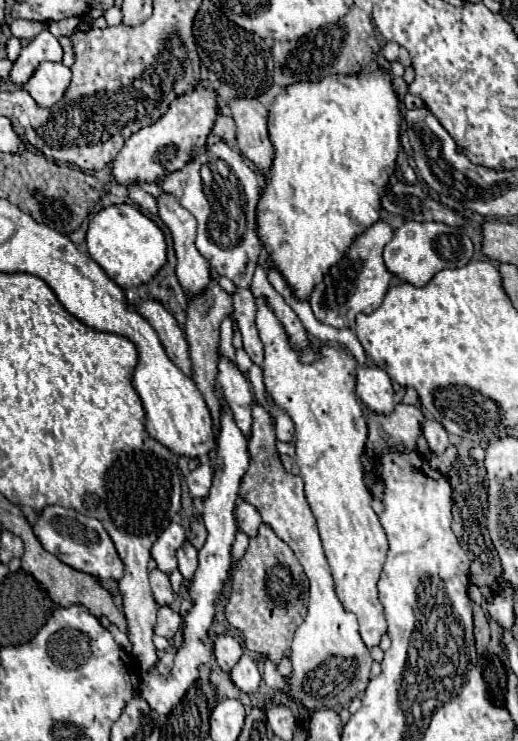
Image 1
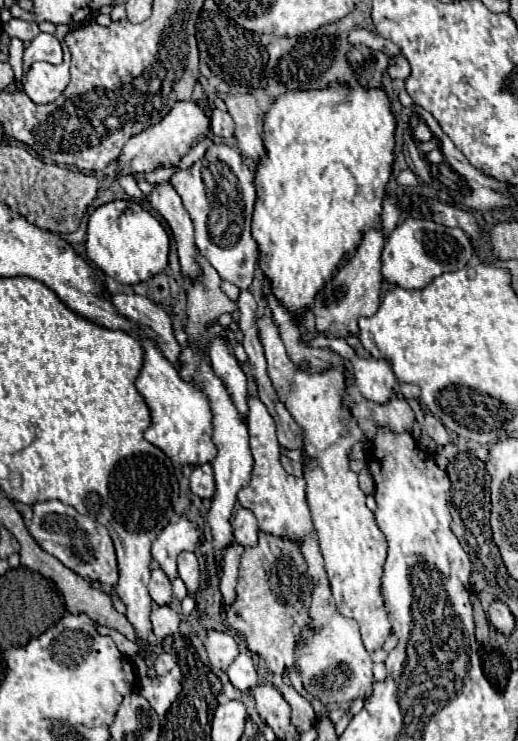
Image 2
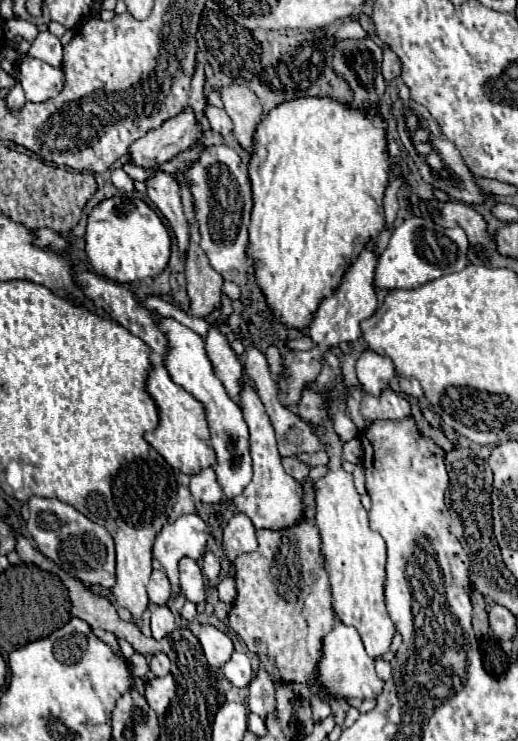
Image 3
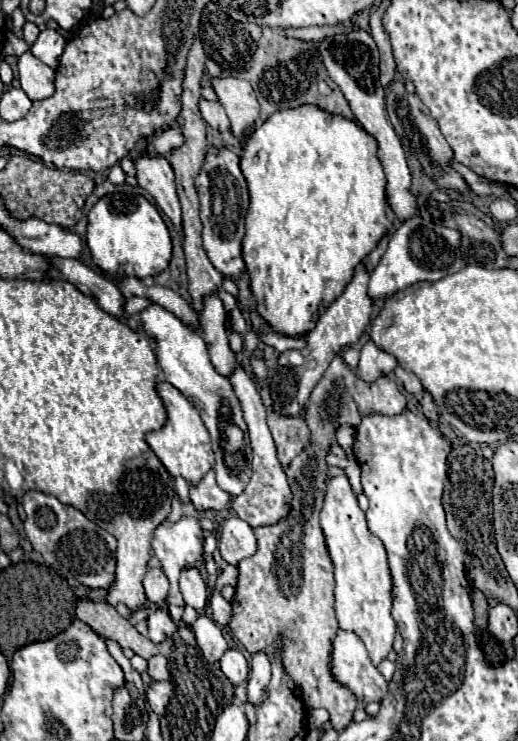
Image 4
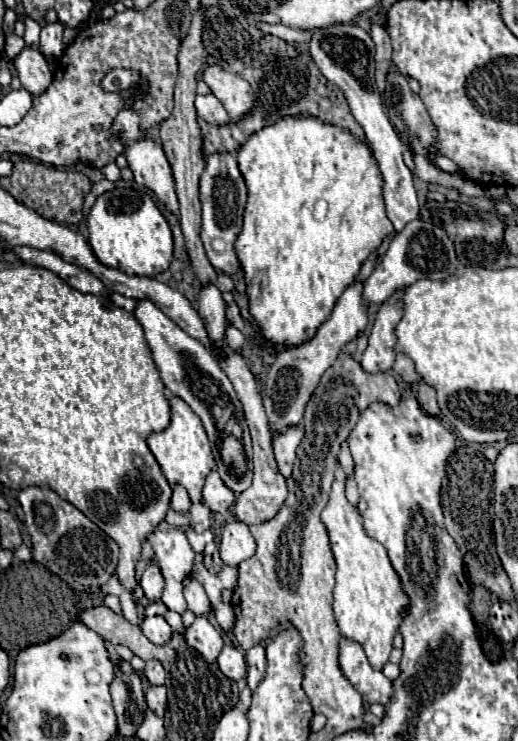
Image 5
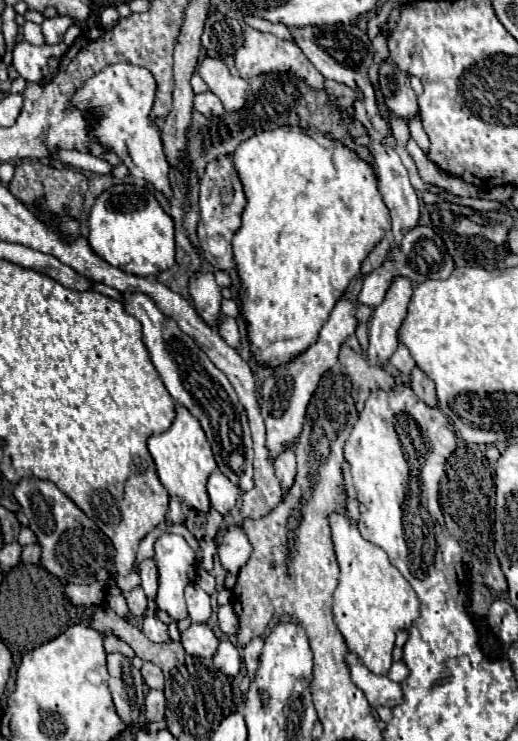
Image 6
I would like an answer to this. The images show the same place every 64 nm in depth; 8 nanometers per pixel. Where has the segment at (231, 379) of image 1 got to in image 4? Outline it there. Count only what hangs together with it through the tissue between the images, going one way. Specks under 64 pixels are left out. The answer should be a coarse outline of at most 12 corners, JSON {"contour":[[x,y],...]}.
{"contour":[[208,296],[200,314],[202,338],[218,374],[238,362],[228,346],[226,310]]}

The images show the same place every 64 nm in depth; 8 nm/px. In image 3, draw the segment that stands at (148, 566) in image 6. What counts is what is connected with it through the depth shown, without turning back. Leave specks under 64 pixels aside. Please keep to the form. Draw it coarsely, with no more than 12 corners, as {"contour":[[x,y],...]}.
{"contour":[[152,572],[148,582],[150,602],[164,606],[170,600],[168,576]]}

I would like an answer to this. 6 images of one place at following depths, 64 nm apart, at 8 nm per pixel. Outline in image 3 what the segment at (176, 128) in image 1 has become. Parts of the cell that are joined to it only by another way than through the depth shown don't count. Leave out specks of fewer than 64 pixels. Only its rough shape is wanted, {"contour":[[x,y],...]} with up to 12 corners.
{"contour":[[192,108],[134,140],[128,162],[154,168],[192,148],[202,124]]}

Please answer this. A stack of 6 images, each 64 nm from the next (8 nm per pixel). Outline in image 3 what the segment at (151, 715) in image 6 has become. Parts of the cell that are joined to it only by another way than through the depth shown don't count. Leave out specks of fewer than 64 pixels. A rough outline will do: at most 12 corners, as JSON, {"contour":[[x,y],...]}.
{"contour":[[150,678],[144,684],[148,704],[162,716],[176,694],[176,680]]}

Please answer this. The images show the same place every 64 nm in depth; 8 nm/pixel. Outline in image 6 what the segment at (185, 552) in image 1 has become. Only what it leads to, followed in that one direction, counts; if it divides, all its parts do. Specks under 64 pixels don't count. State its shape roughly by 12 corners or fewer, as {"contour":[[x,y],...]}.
{"contour":[[194,582],[186,586],[192,622],[208,622],[210,596]]}

